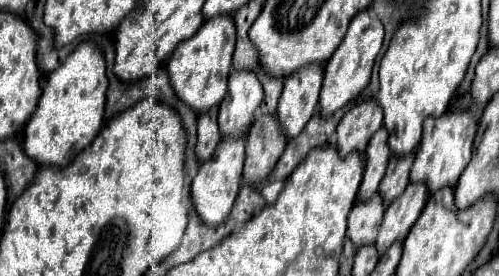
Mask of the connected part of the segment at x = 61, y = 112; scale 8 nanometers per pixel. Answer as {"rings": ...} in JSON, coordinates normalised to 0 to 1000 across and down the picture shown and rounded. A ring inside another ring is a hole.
{"rings":[[[170,149],[94,279],[78,380],[50,460],[50,540],[58,540],[58,569],[74,569],[78,598],[130,605],[130,598],[138,598],[138,583],[146,583],[146,569],[154,569],[154,554],[162,554],[186,511],[186,496],[194,496],[194,482],[206,460],[210,337],[214,337],[214,308],[218,308],[210,243],[214,243],[210,199],[206,199],[202,170],[190,163],[186,149]]]}

